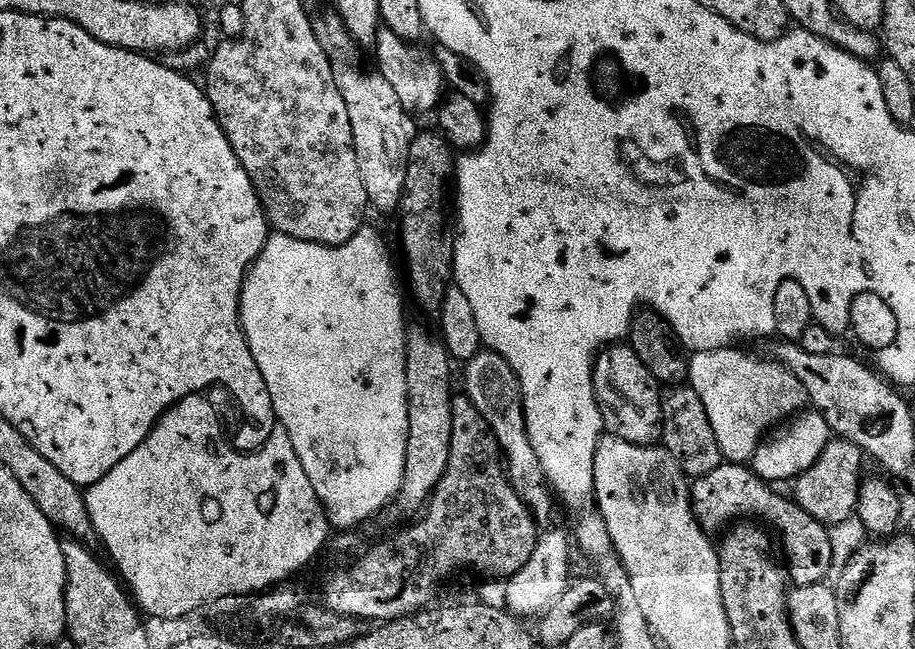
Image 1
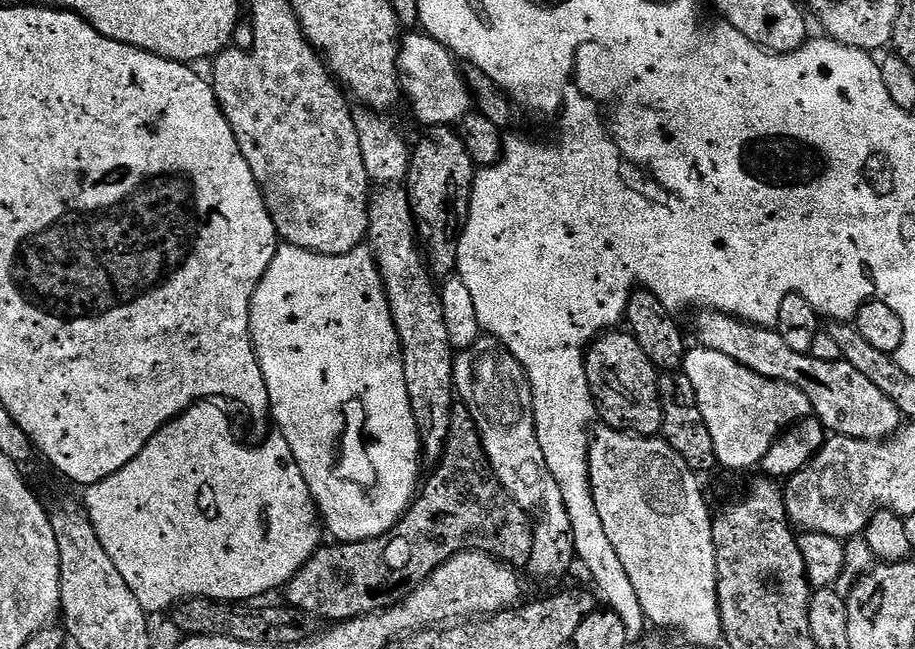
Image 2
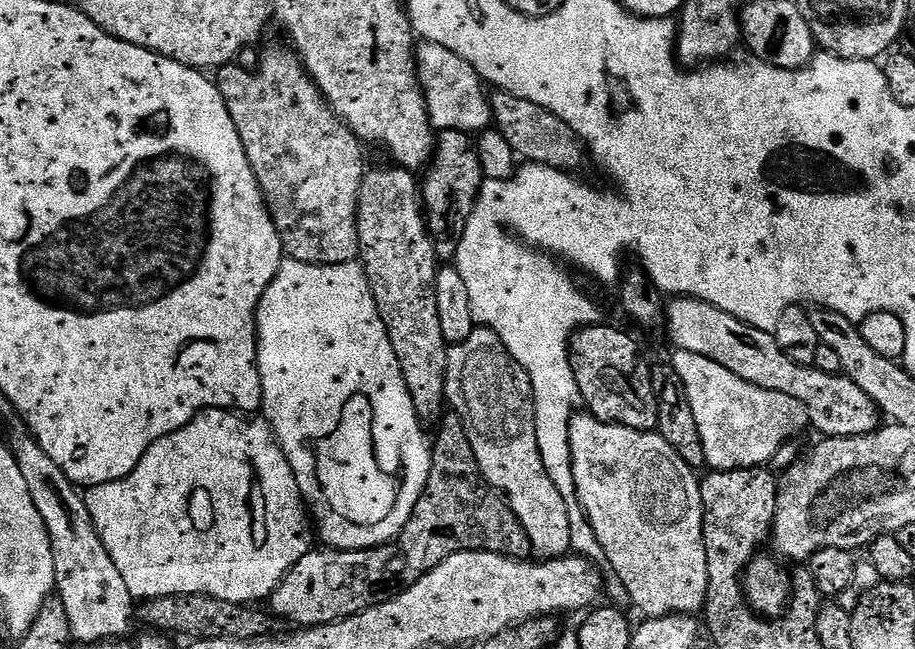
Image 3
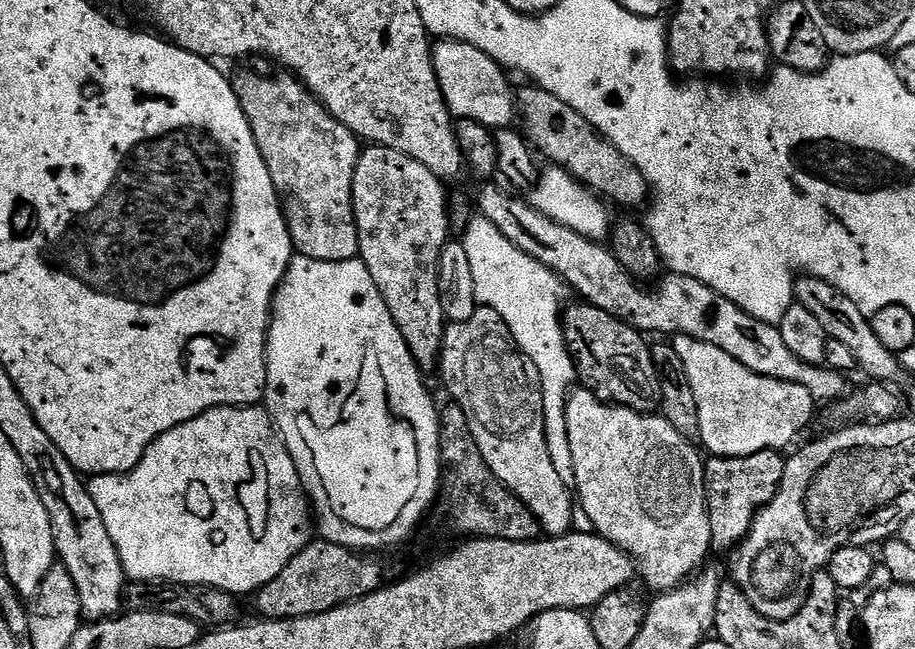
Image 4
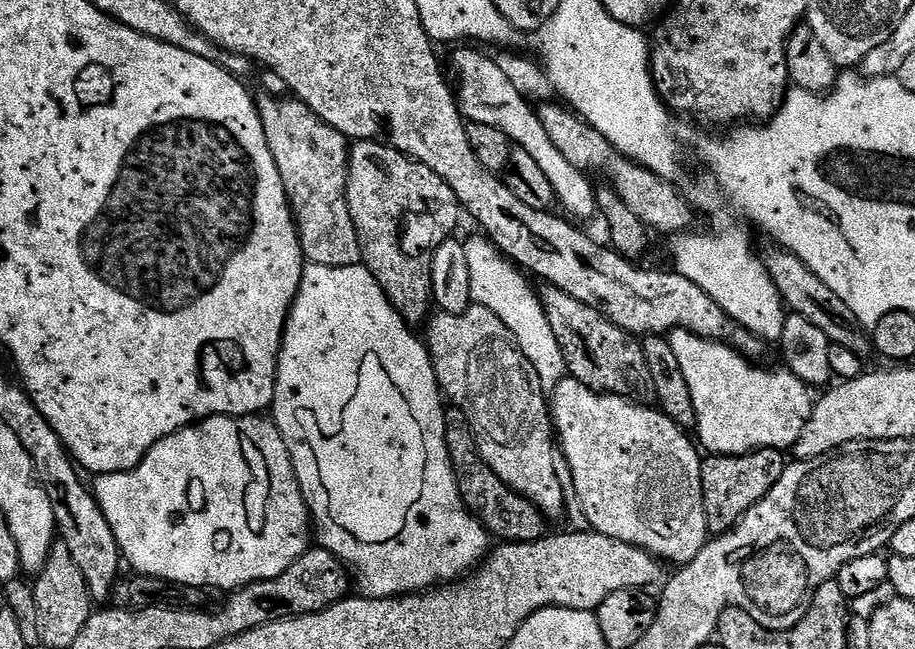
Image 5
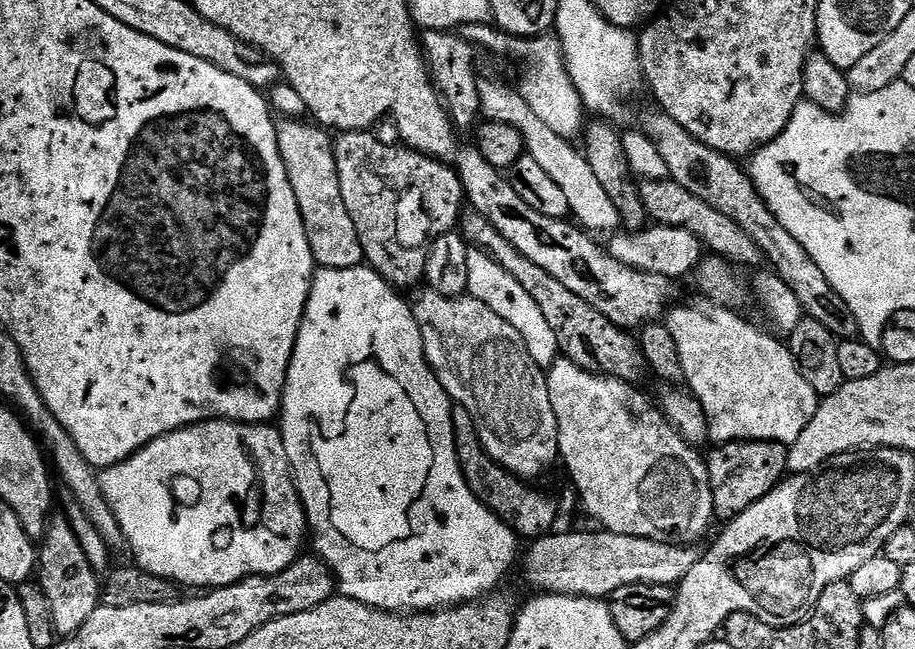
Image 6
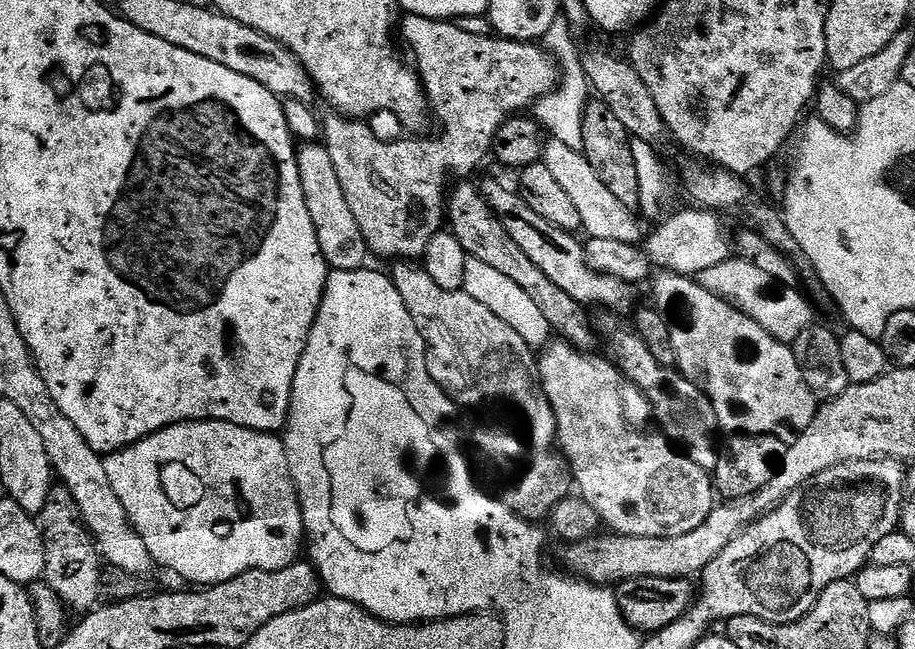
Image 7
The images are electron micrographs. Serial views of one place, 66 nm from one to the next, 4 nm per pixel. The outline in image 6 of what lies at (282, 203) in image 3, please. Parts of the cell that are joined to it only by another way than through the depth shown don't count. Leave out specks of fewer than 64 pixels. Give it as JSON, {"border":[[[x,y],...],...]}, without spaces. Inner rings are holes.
{"border":[[[281,119],[276,133],[286,172],[290,174],[290,186],[294,186],[294,198],[298,198],[298,210],[306,226],[310,250],[321,268],[361,267],[365,263],[364,251],[362,242],[358,242],[358,230],[354,230],[354,222],[346,211],[346,202],[342,202],[333,137],[321,125],[304,120]]]}

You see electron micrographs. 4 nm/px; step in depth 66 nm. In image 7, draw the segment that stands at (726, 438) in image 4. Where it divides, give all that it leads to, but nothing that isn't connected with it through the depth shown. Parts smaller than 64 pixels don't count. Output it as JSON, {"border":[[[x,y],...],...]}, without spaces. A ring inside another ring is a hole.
{"border":[[[660,270],[651,277],[655,307],[663,312],[670,326],[670,342],[674,342],[675,367],[686,379],[697,384],[713,403],[719,427],[728,434],[766,434],[787,437],[787,432],[798,434],[810,426],[816,416],[818,397],[806,386],[802,370],[791,347],[775,340],[754,320],[715,296],[699,284],[696,278],[680,276],[677,272]]]}

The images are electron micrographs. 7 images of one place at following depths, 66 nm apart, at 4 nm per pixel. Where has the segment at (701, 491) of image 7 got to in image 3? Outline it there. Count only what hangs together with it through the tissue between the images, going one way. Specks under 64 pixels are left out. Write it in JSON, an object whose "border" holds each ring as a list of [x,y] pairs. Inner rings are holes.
{"border":[[[580,410],[572,417],[570,424],[570,444],[572,446],[572,461],[574,462],[574,480],[576,482],[576,497],[588,515],[592,523],[596,537],[604,554],[608,554],[608,560],[612,568],[617,572],[619,583],[624,585],[628,592],[628,600],[636,603],[648,618],[657,616],[671,616],[673,614],[696,614],[704,607],[704,601],[708,598],[708,563],[706,562],[706,546],[704,545],[704,511],[702,510],[702,494],[700,493],[701,477],[697,469],[687,464],[666,442],[666,438],[659,431],[649,430],[643,432],[637,428],[628,428],[625,424],[609,424],[606,420],[599,420],[587,410]]]}

